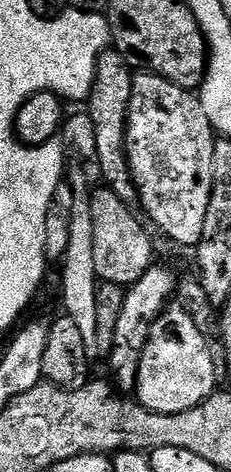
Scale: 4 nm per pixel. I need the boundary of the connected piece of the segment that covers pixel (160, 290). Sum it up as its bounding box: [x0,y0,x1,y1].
[107,263,175,394]

